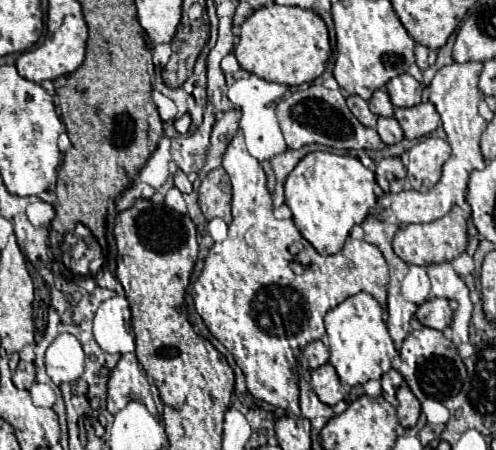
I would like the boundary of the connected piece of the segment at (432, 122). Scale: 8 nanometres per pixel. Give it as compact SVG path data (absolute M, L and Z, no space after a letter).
M421 102L411 108L395 108L395 120L401 124L405 138L409 140L423 138L441 124L441 118L431 102Z

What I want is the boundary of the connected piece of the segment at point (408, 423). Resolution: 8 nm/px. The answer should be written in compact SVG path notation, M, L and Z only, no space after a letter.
M401 386L401 388L399 388L397 400L399 400L397 418L399 418L401 426L403 426L403 428L415 426L417 420L419 420L419 414L421 414L421 404L419 404L419 400L411 394L411 390L409 390L407 386Z

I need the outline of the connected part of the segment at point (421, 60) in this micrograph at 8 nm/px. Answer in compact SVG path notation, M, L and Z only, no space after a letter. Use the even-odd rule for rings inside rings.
M421 44L415 46L415 56L417 56L417 66L421 70L427 70L433 64L433 60L435 60L435 52L431 52L429 48L425 48Z

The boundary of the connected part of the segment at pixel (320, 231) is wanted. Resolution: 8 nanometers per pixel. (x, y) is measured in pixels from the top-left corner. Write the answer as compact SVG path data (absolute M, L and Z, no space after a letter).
M331 152L307 154L287 176L285 204L293 212L293 222L303 238L319 254L335 254L343 248L351 228L361 224L375 206L375 174L359 158L337 156Z

